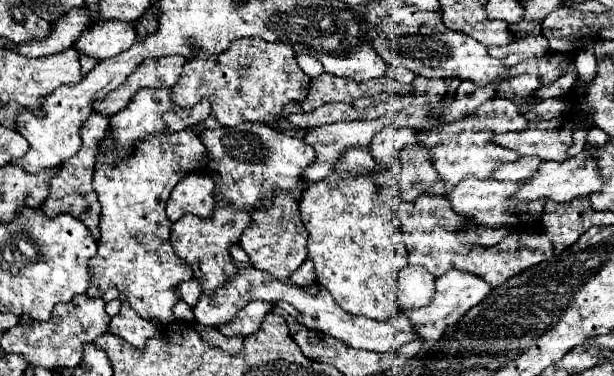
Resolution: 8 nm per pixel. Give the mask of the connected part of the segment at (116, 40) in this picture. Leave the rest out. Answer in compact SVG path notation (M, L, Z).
M110 20L110 22L92 24L92 28L80 34L74 46L86 56L104 60L128 50L134 38L136 38L136 30L132 24Z

